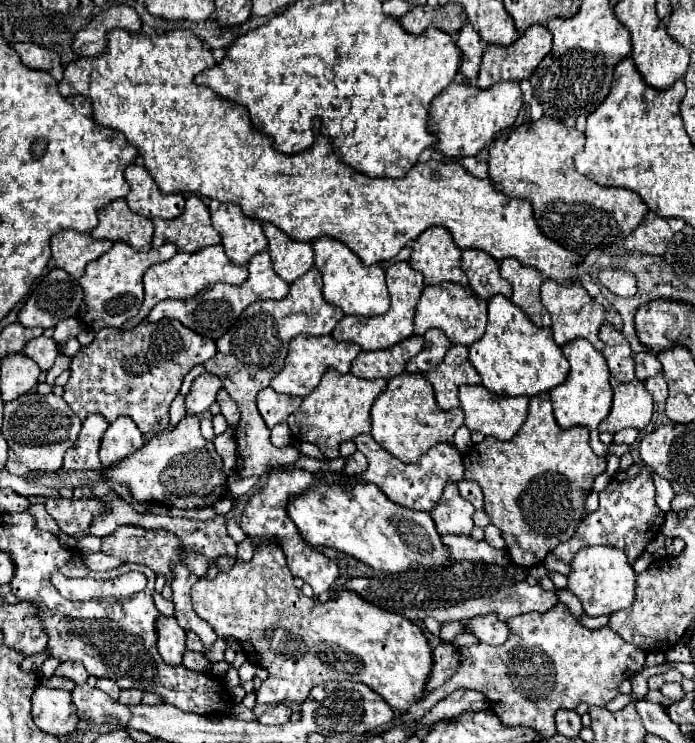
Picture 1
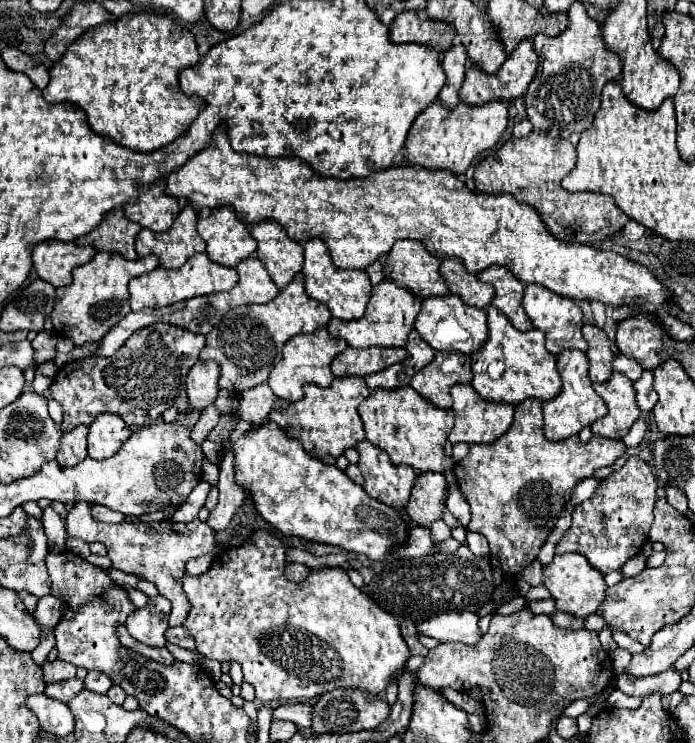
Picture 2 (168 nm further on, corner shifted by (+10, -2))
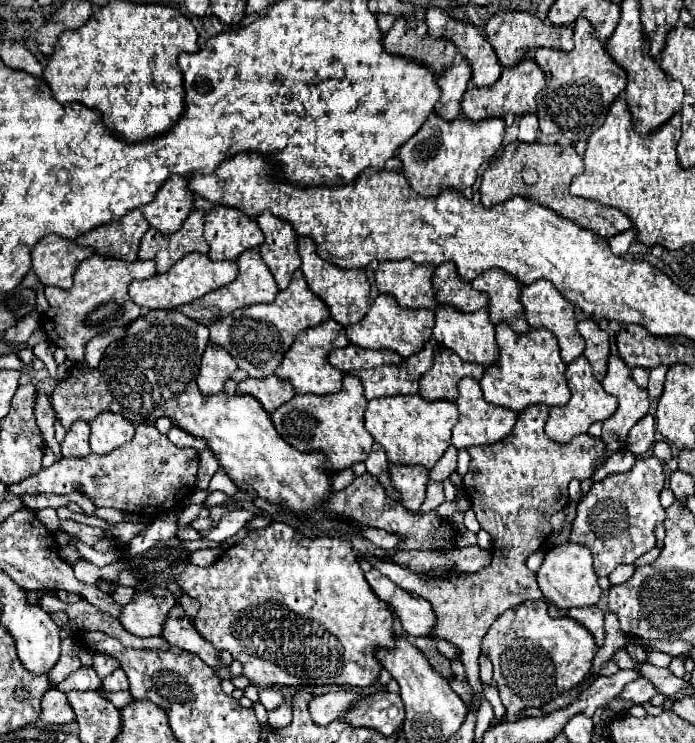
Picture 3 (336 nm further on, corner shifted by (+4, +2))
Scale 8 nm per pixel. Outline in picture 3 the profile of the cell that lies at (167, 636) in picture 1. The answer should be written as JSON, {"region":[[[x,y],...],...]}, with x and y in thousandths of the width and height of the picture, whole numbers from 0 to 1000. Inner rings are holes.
{"region":[[[216,790],[210,795],[196,795],[190,809],[173,822],[173,841],[199,857],[230,855],[233,838],[242,820],[250,817],[250,801],[236,790]]]}

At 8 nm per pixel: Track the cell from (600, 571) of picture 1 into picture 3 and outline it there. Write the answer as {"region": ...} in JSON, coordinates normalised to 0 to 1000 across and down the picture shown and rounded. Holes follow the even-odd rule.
{"region":[[[806,731],[794,739],[788,739],[780,763],[771,771],[774,790],[783,801],[783,806],[803,820],[820,820],[820,817],[840,817],[840,814],[858,814],[863,806],[866,793],[858,785],[858,774],[852,766],[852,744],[843,736],[835,736],[832,731]]]}

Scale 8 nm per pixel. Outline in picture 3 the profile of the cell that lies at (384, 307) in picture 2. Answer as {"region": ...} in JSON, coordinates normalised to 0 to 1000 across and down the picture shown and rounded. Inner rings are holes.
{"region":[[[544,397],[544,402],[529,416],[527,427],[504,440],[498,440],[498,451],[504,462],[527,467],[527,470],[561,470],[581,483],[599,478],[604,467],[610,467],[613,459],[622,456],[622,440],[624,440],[624,419],[619,416],[578,416],[567,400],[561,397]]]}

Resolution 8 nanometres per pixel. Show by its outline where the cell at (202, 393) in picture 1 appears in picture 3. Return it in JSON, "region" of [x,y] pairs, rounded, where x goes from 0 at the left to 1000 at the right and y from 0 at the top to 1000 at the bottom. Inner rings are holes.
{"region":[[[299,462],[294,478],[291,478],[291,491],[285,502],[285,521],[294,532],[308,532],[322,524],[322,513],[342,497],[340,483],[322,472],[322,467]]]}

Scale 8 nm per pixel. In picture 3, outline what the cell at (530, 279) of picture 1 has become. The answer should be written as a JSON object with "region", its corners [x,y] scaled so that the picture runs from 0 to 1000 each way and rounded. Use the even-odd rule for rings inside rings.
{"region":[[[719,362],[696,365],[679,378],[679,389],[702,397],[702,421],[711,437],[728,435],[745,451],[754,451],[763,443],[748,410],[751,384],[737,370]]]}

